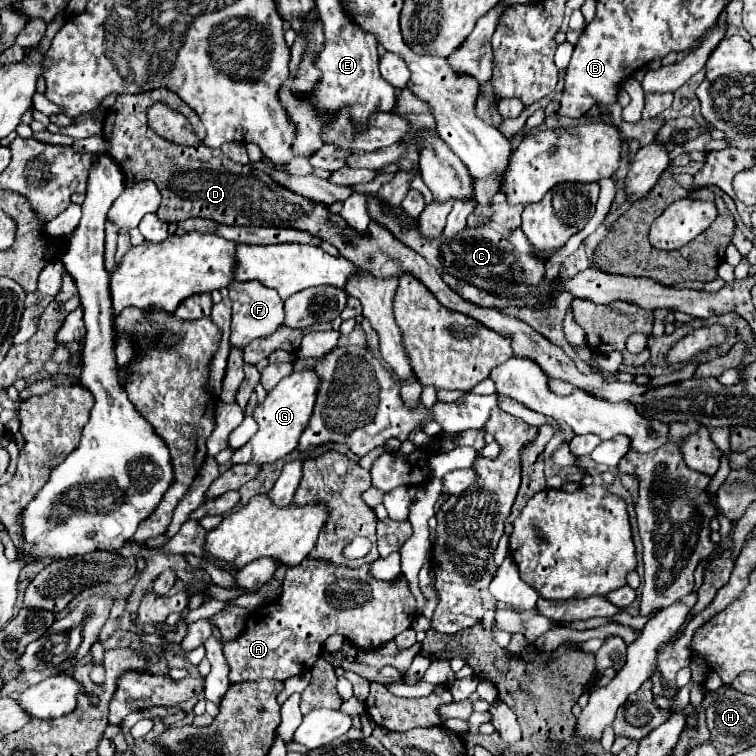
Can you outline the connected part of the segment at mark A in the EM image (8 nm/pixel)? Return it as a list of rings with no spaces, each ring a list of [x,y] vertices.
[[[308,558],[302,560],[296,568],[288,568],[284,574],[280,598],[276,602],[264,604],[262,608],[250,612],[242,634],[230,644],[224,644],[222,652],[230,666],[230,674],[228,674],[230,684],[258,682],[264,678],[284,682],[286,678],[308,672],[322,654],[322,642],[332,634],[344,636],[350,644],[354,644],[360,650],[374,650],[384,642],[394,640],[400,632],[408,630],[416,616],[416,598],[410,592],[408,582],[400,578],[392,582],[374,580],[368,574],[368,566],[370,564],[364,564],[354,570],[346,566],[338,566],[338,576],[336,576],[336,568],[332,564]]]

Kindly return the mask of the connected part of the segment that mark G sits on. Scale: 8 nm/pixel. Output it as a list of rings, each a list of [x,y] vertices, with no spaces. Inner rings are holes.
[[[304,368],[300,372],[292,372],[290,376],[280,380],[276,384],[276,388],[272,388],[272,392],[268,392],[266,398],[256,404],[256,410],[252,412],[252,416],[258,424],[258,430],[248,440],[248,444],[234,450],[230,462],[232,464],[258,464],[258,466],[262,466],[262,464],[276,462],[276,460],[284,458],[286,454],[290,454],[296,448],[298,438],[312,416],[318,384],[320,384],[318,376],[308,368]]]

